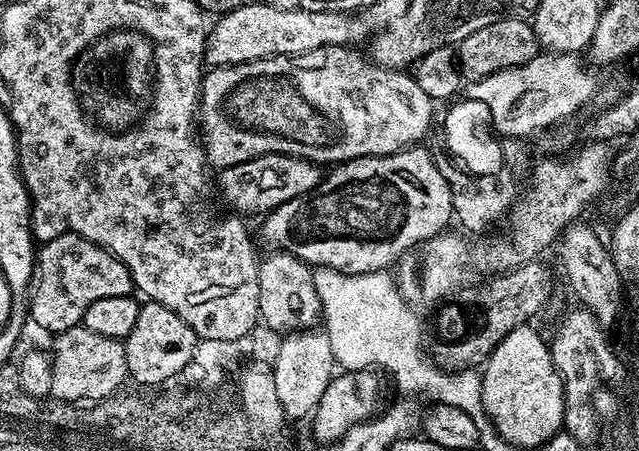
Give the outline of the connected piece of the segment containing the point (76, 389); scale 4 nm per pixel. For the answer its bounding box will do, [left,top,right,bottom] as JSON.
[50,326,129,402]

